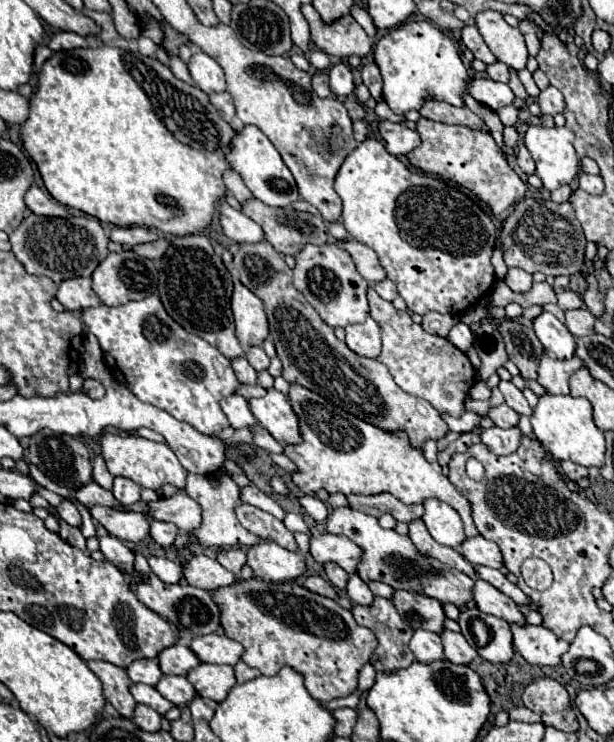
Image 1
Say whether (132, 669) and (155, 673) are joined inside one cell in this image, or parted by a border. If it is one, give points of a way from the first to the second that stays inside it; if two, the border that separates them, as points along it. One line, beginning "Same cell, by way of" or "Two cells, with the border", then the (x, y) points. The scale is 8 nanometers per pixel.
Same cell, by way of (143, 671)

